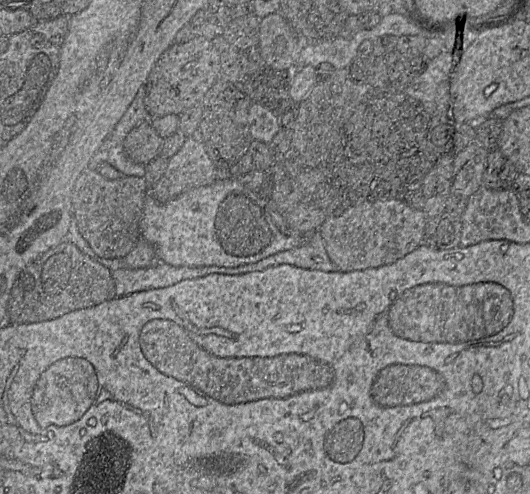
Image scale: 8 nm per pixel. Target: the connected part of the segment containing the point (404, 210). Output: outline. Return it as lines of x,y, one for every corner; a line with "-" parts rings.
403,199
361,201
340,216
329,216
320,226
327,254
342,272
391,264
412,252
424,237
427,215
410,207

